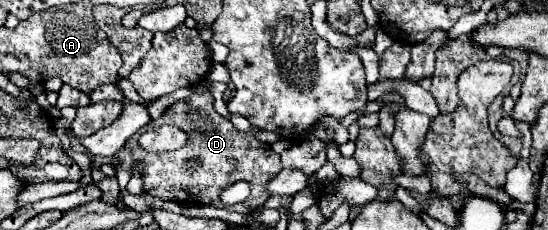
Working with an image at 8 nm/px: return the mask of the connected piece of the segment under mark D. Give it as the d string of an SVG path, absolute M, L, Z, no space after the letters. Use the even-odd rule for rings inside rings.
M192 94L190 98L184 98L184 100L176 102L174 106L170 106L170 108L164 112L162 118L152 120L148 126L144 126L134 134L132 140L128 140L128 144L126 144L126 148L130 148L132 154L134 154L134 164L132 164L132 168L134 168L136 164L142 164L142 166L144 166L144 168L142 168L142 172L144 172L144 192L150 194L150 196L158 196L158 198L162 198L162 200L176 200L176 202L180 202L180 204L210 204L210 206L216 206L216 208L226 208L226 210L230 210L230 212L250 214L250 212L254 212L254 210L260 210L260 208L264 206L264 202L268 200L270 194L268 194L268 190L266 190L266 184L268 184L272 178L276 178L276 174L282 170L280 156L278 156L274 150L270 150L268 144L258 142L252 134L246 134L246 132L236 130L232 122L228 122L228 120L224 120L220 114L216 114L216 110L214 110L212 104L214 104L214 98L212 98L210 94ZM158 124L174 124L174 126L178 126L178 128L184 128L188 134L192 134L192 144L188 144L188 146L180 148L180 150L174 150L174 152L164 152L164 154L144 152L137 144L138 137L147 131L154 130ZM188 160L198 160L198 162L200 162L200 168L194 170L194 172L186 172L184 164L186 164ZM240 180L244 180L244 182L248 182L248 184L252 186L252 192L250 192L248 200L244 200L242 204L234 204L234 206L224 204L224 202L220 200L220 192L222 192L226 186L230 186L230 184L234 184L234 182L240 182Z

